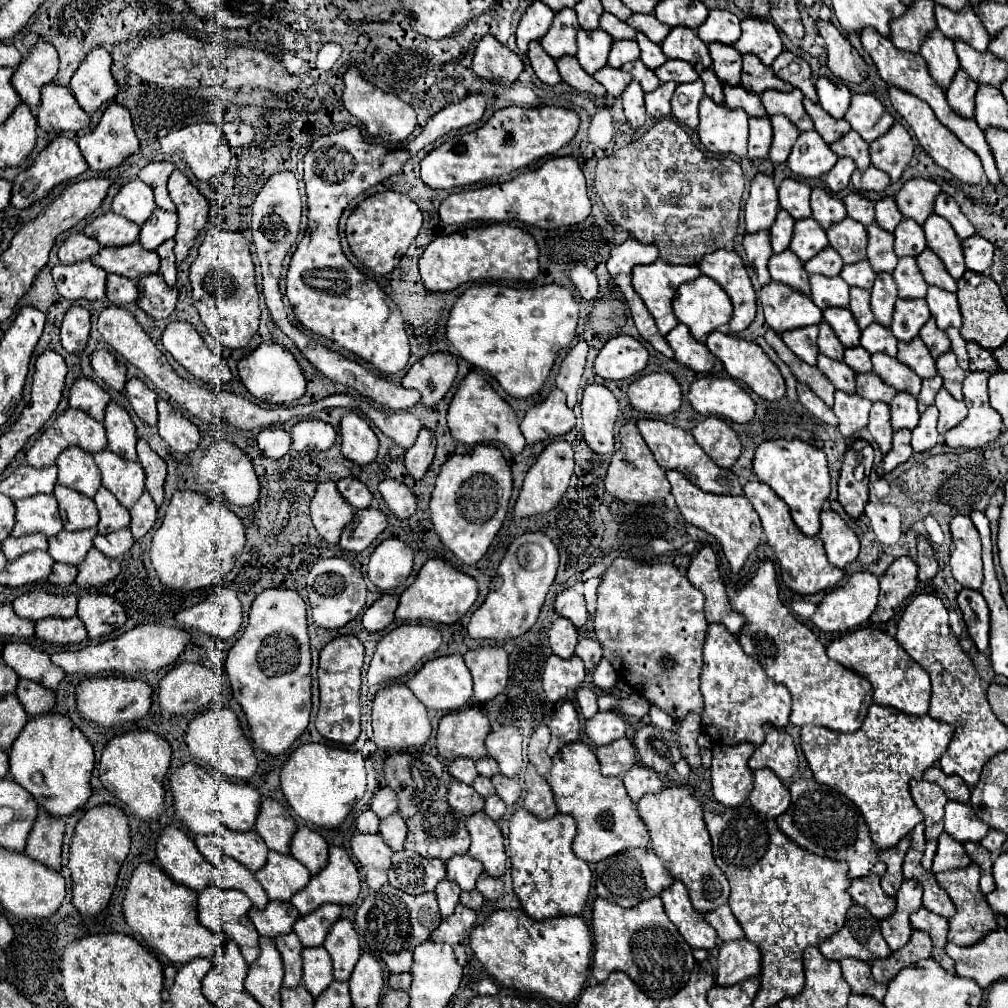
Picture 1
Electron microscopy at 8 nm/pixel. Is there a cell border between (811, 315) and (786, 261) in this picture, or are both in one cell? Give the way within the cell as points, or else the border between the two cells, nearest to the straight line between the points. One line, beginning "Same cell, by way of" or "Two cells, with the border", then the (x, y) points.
Two cells, with the border (771, 280), (774, 280), (778, 283), (784, 283), (784, 285), (790, 287), (794, 287), (795, 290), (801, 291), (804, 295), (810, 296)

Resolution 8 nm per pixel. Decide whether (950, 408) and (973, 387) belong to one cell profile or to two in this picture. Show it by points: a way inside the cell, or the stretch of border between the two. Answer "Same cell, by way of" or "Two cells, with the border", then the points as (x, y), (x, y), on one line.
Two cells, with the border (941, 436), (946, 431), (949, 431), (950, 429), (956, 427), (956, 425), (958, 425), (960, 421), (963, 421), (967, 417), (967, 407), (963, 400)

